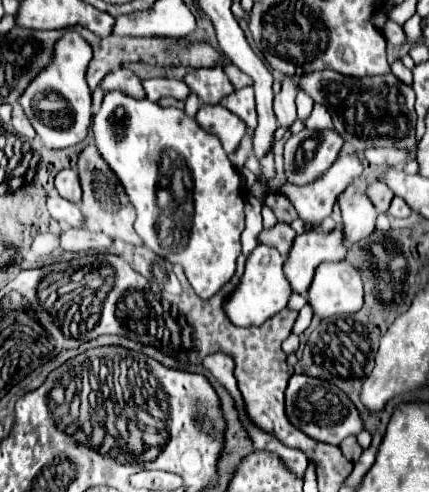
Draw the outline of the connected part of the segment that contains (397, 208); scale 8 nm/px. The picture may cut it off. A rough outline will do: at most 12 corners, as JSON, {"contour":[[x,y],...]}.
{"contour":[[393,198],[387,214],[409,218],[411,208],[403,198]]}

